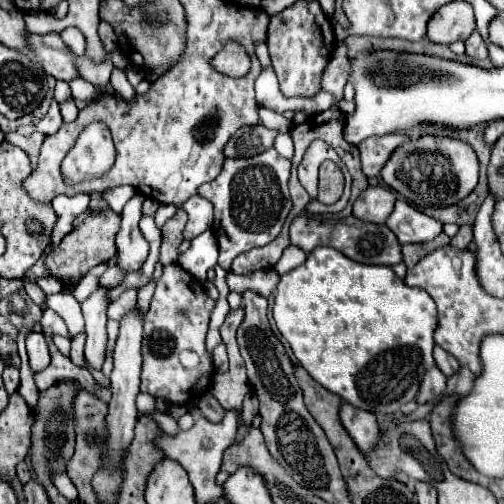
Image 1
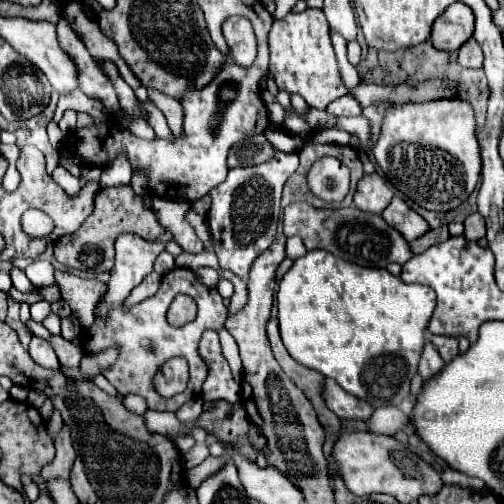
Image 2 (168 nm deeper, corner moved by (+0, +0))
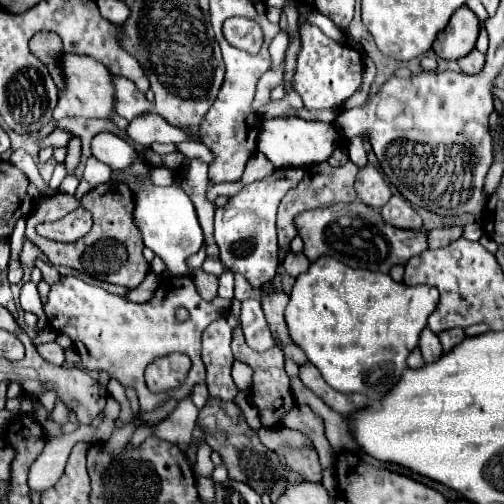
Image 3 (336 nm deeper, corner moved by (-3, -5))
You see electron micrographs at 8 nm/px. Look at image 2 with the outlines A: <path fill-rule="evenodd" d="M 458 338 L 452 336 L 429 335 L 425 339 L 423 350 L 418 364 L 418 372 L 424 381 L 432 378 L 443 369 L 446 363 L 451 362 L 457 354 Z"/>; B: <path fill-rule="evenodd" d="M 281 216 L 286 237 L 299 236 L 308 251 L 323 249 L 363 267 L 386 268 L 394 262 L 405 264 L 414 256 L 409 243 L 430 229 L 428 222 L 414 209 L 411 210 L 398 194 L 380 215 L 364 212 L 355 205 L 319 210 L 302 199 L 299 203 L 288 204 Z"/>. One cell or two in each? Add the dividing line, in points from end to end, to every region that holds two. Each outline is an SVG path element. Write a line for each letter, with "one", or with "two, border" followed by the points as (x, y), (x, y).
A: two, border (428, 336), (438, 354), (446, 362)
B: two, border (379, 215), (392, 225), (408, 243)

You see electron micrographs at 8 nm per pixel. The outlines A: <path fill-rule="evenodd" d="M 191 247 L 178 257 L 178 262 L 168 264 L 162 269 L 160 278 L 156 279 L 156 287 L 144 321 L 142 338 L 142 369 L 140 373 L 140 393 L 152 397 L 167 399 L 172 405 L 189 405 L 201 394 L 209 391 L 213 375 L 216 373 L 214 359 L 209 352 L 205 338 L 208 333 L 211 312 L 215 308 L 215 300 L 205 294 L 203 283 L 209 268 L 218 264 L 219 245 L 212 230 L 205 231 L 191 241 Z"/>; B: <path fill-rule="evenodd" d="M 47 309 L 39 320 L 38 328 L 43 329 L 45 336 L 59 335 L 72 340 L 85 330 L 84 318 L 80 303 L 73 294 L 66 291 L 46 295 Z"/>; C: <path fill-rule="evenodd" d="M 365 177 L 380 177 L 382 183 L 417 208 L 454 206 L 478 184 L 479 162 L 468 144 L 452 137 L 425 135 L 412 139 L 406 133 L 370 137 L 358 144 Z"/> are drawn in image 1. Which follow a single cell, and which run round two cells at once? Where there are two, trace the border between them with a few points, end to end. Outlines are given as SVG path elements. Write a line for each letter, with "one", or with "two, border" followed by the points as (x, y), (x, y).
A: two, border (177, 263), (190, 273), (202, 284)
B: two, border (47, 308), (50, 307), (63, 320), (72, 337)
C: two, border (412, 140), (401, 145), (388, 158), (379, 172), (380, 176)

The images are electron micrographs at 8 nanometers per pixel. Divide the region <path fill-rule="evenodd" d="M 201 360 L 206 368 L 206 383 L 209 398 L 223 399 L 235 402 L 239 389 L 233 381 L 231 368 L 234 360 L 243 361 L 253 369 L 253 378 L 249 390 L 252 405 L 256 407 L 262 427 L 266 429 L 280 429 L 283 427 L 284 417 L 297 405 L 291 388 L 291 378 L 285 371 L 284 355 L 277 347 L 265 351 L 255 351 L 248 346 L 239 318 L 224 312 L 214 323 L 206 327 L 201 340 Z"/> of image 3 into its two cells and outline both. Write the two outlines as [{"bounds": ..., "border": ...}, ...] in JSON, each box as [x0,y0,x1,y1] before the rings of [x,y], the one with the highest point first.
[{"bounds":[201,312,240,402],"border":[[[224,312],[214,323],[206,327],[201,340],[201,360],[206,368],[209,398],[235,402],[239,389],[233,381],[231,368],[234,356],[231,350],[233,330],[240,326],[239,318]]]},{"bounds":[231,325,297,429],"border":[[[241,325],[233,330],[231,350],[234,360],[243,361],[253,369],[249,395],[250,399],[252,399],[252,405],[254,405],[258,411],[262,427],[266,429],[282,428],[284,417],[297,405],[294,394],[292,393],[291,378],[288,377],[284,369],[285,363],[282,350],[277,347],[262,352],[251,349],[244,337]]]}]

